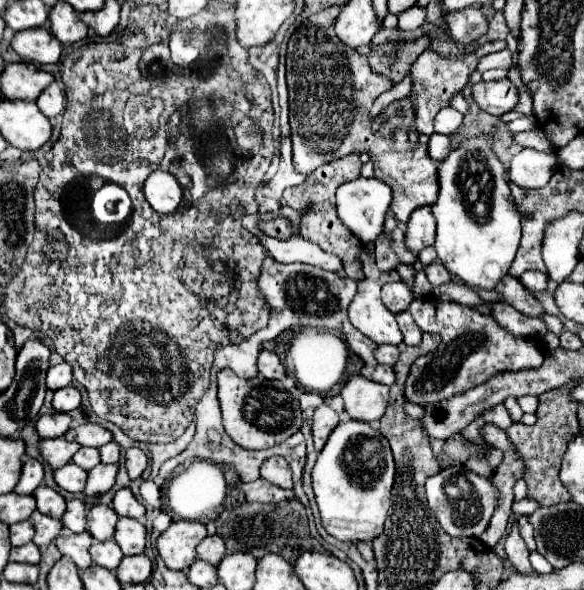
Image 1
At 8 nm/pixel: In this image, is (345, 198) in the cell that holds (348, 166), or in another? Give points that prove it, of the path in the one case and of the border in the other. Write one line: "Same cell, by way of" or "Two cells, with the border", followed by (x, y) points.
Two cells, with the border (361, 175), (357, 180), (342, 184), (336, 190), (335, 203), (337, 215), (340, 217), (341, 223), (364, 245)

